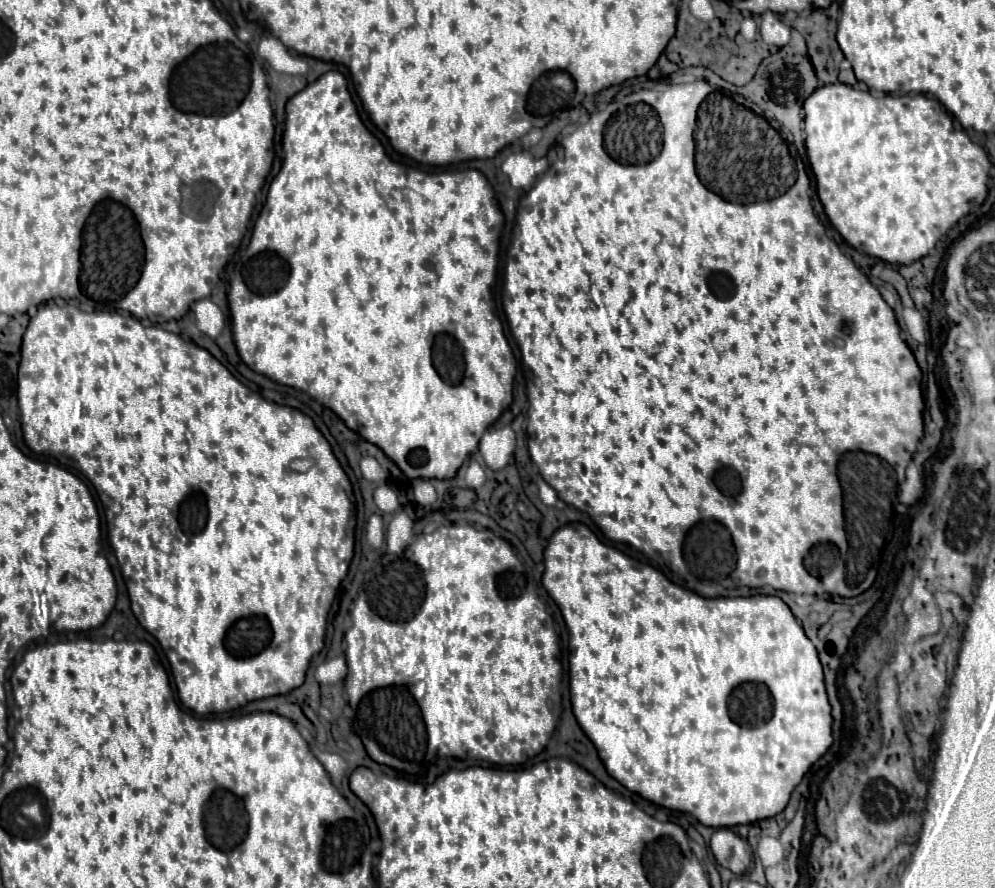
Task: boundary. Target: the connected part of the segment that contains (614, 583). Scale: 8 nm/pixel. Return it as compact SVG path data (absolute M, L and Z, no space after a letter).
M570 523L562 529L558 529L546 551L544 551L544 565L546 565L546 571L544 571L544 577L542 577L542 585L546 587L546 591L552 595L552 599L556 601L556 605L560 607L562 611L562 617L566 621L566 627L570 631L570 695L572 695L572 709L574 709L574 715L580 723L580 727L584 729L584 733L592 739L592 743L596 745L598 749L598 755L600 759L604 761L608 773L620 781L624 787L628 787L630 791L634 793L640 793L644 799L656 803L656 805L662 805L666 809L676 809L676 811L684 811L684 813L690 813L694 815L702 825L708 825L708 827L734 827L734 825L744 825L744 823L754 823L756 819L766 819L766 817L774 817L778 813L784 811L794 787L800 783L800 779L804 777L804 773L830 749L832 745L832 709L830 709L830 703L828 703L828 695L826 695L826 687L824 687L824 673L822 673L822 663L818 659L818 651L814 647L814 643L806 637L802 625L796 621L796 617L792 615L790 607L780 599L780 597L772 597L772 595L752 595L752 597L716 597L716 599L704 599L688 589L682 589L678 585L674 585L670 579L666 579L660 571L656 571L654 567L650 565L642 565L640 561L620 553L618 549L610 547L610 545L604 545L592 531L590 527L582 525L582 523Z

